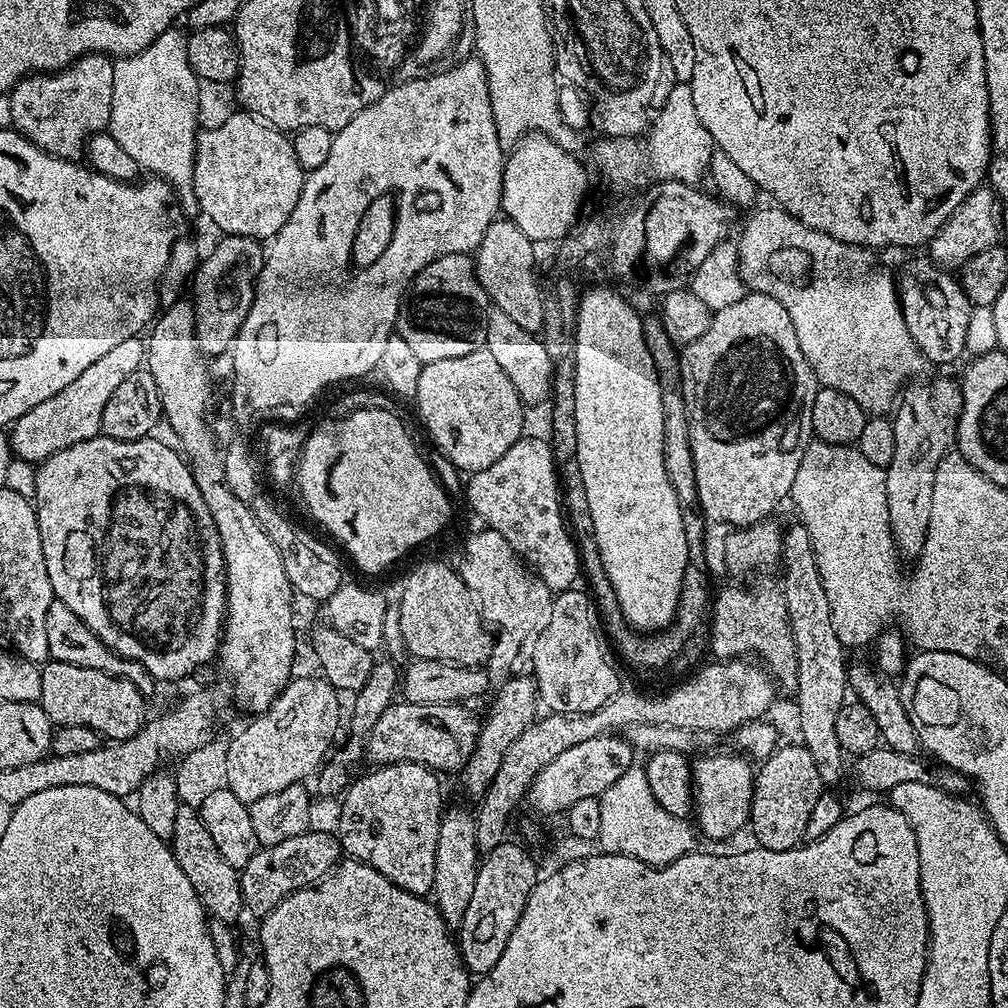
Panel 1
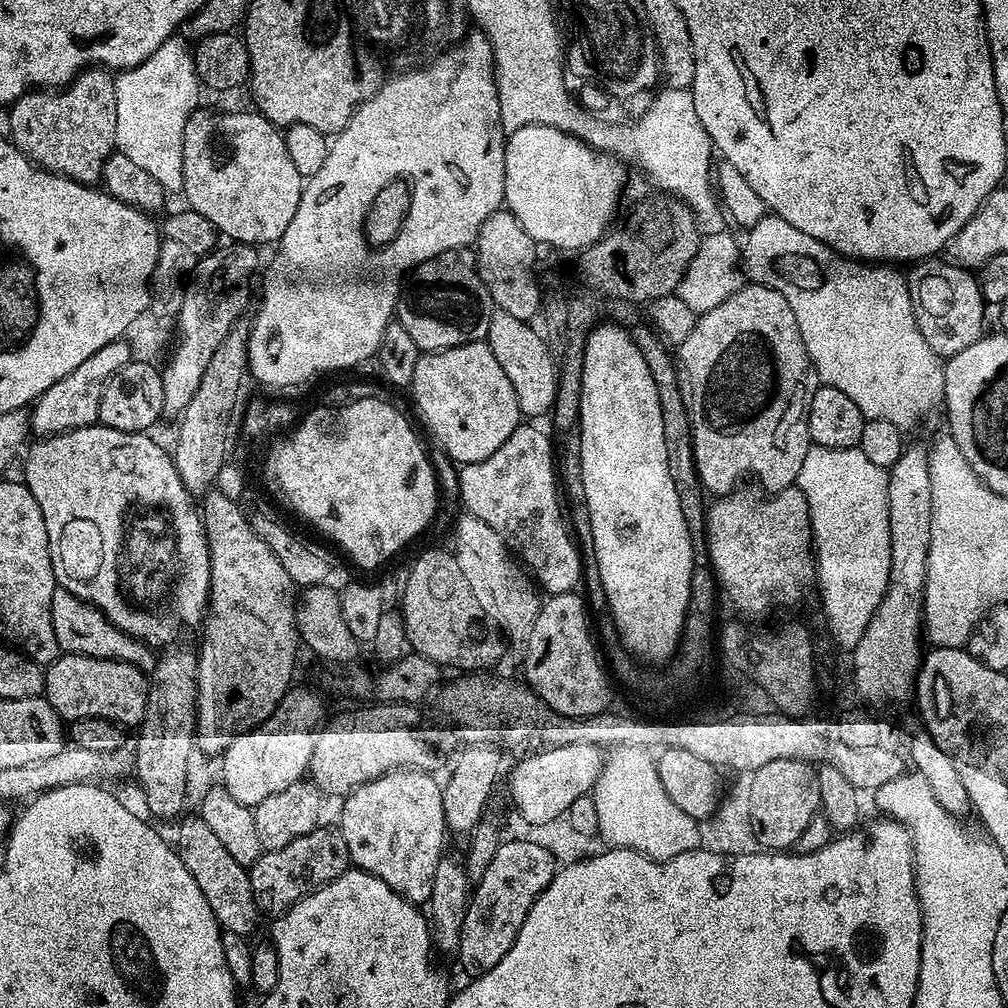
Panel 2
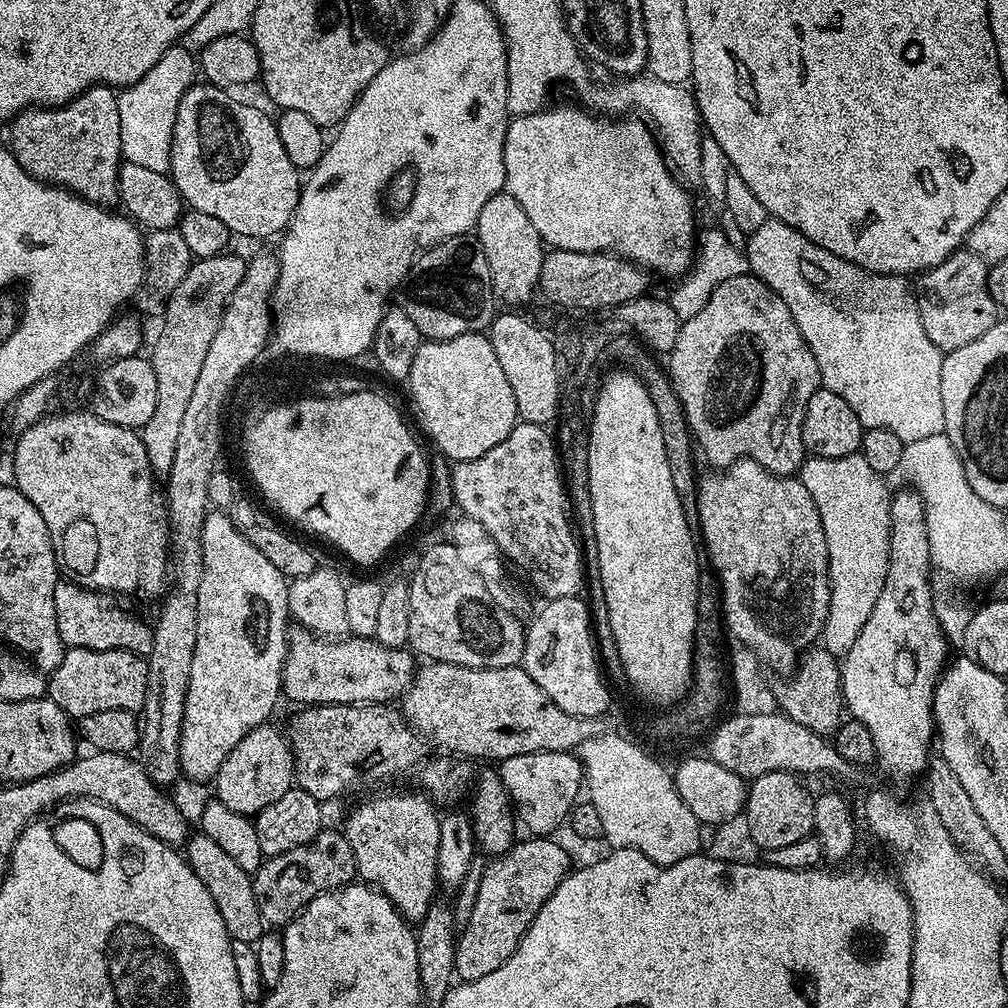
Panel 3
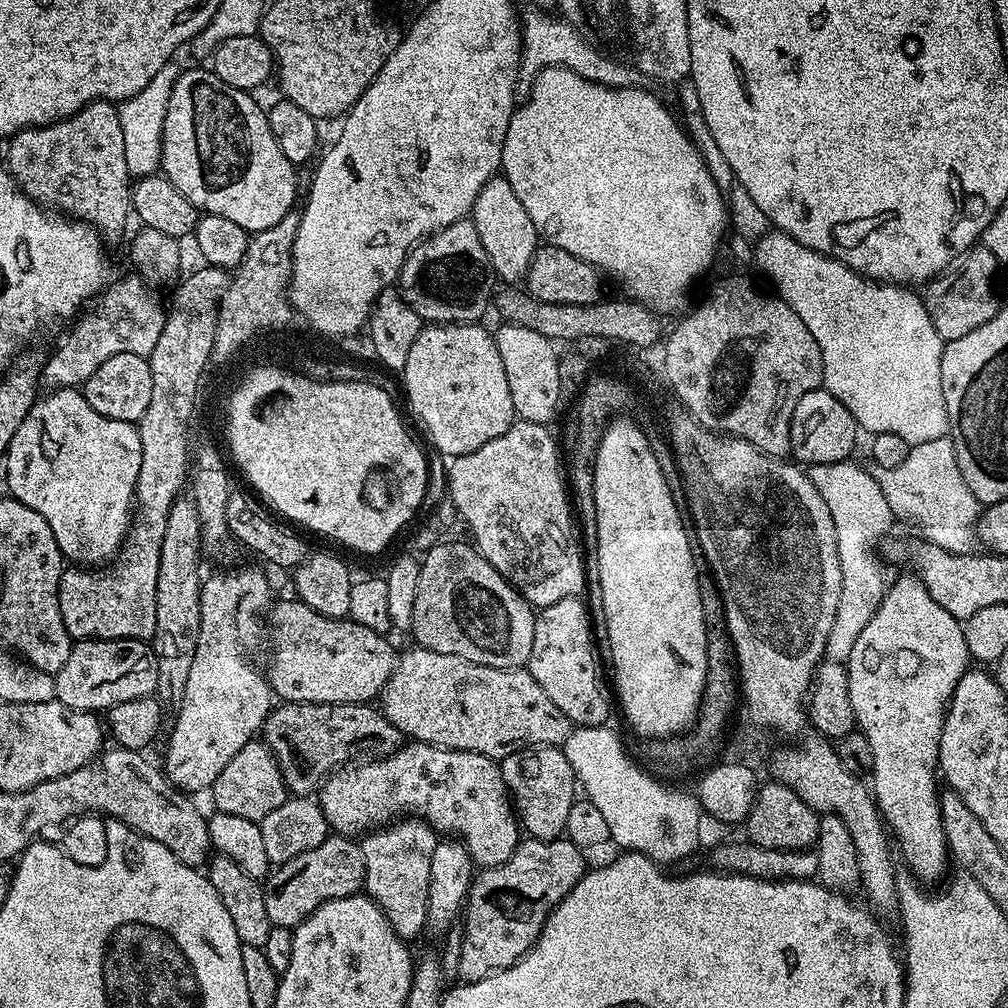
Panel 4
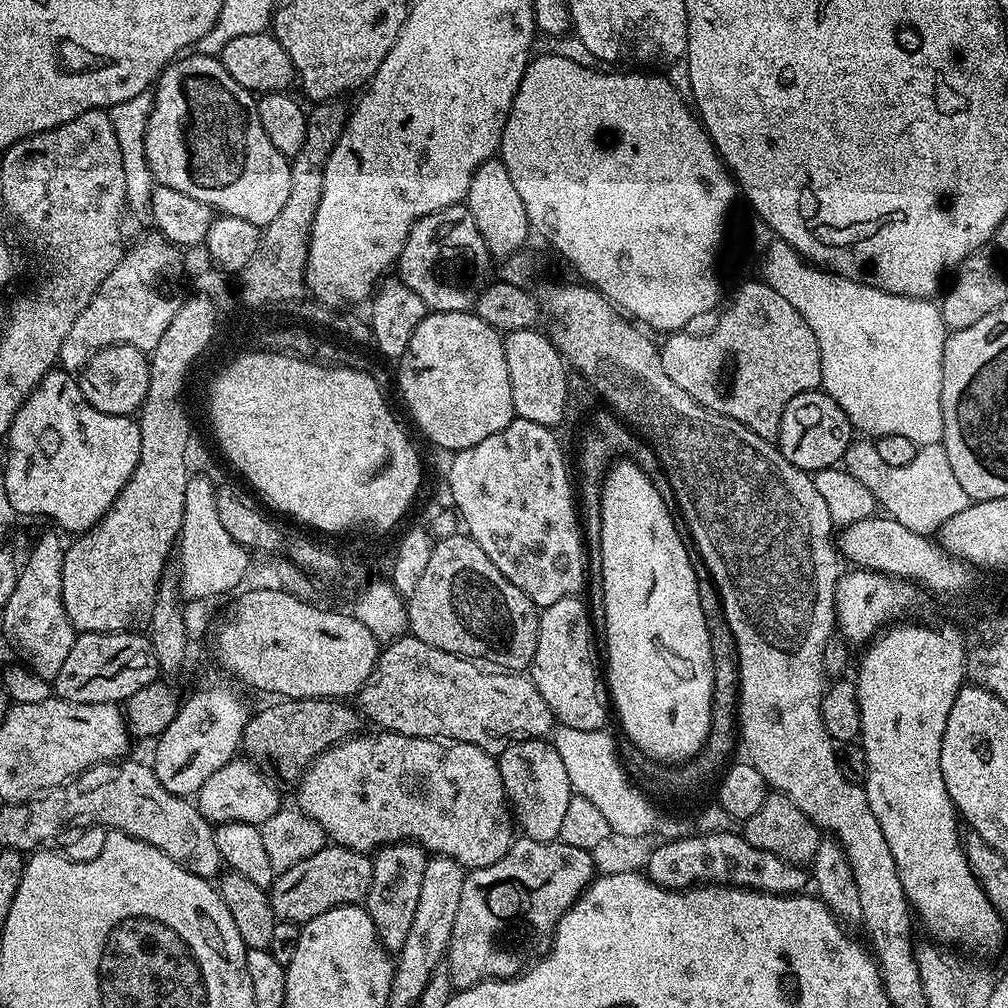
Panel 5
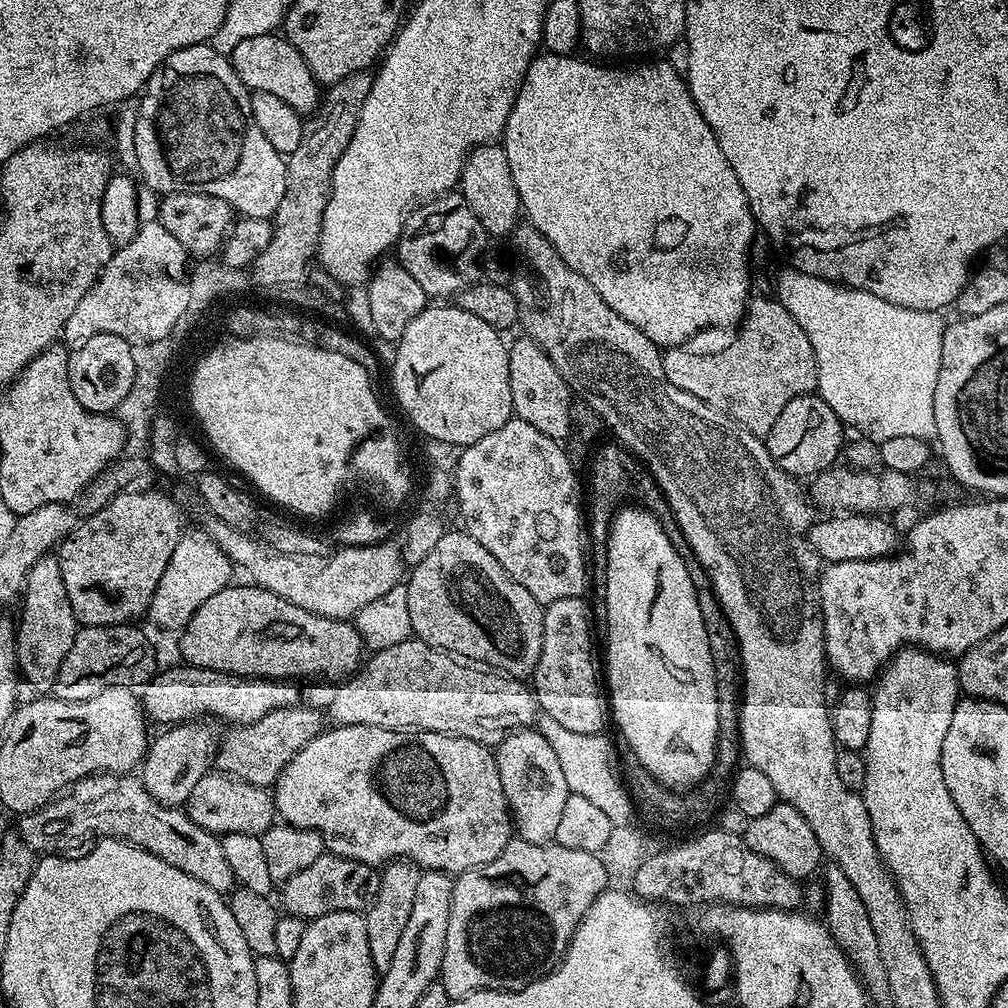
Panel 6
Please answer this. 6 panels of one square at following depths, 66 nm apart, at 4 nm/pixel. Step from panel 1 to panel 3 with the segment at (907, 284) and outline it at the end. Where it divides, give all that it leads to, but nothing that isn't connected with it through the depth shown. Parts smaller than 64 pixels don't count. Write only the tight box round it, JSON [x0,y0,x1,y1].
[914,250,998,354]

